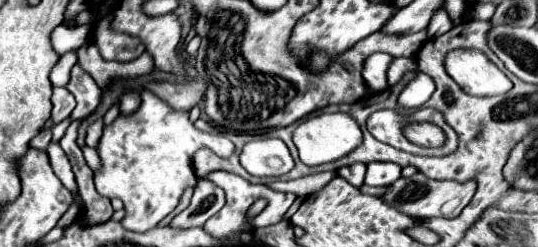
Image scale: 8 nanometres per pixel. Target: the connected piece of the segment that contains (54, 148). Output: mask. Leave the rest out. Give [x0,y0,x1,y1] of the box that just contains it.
[47,142,77,196]

